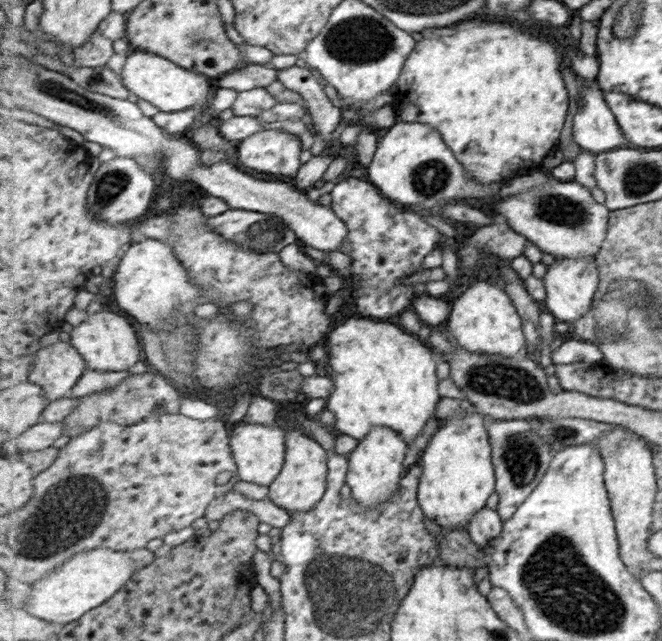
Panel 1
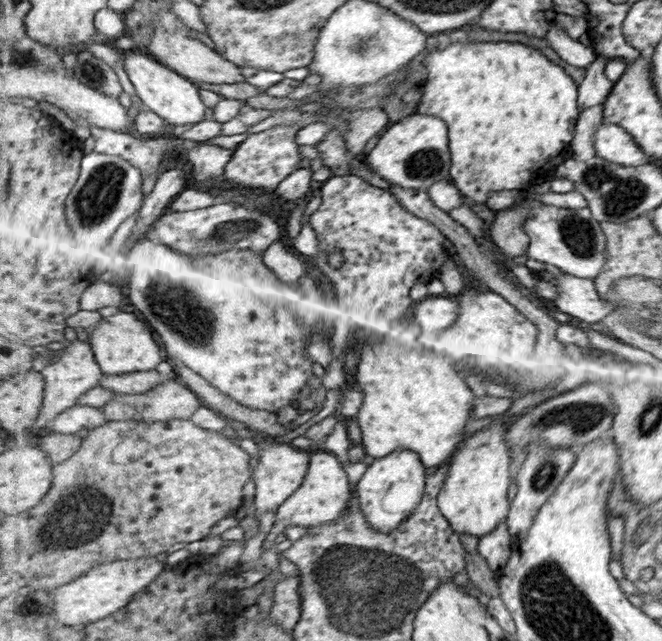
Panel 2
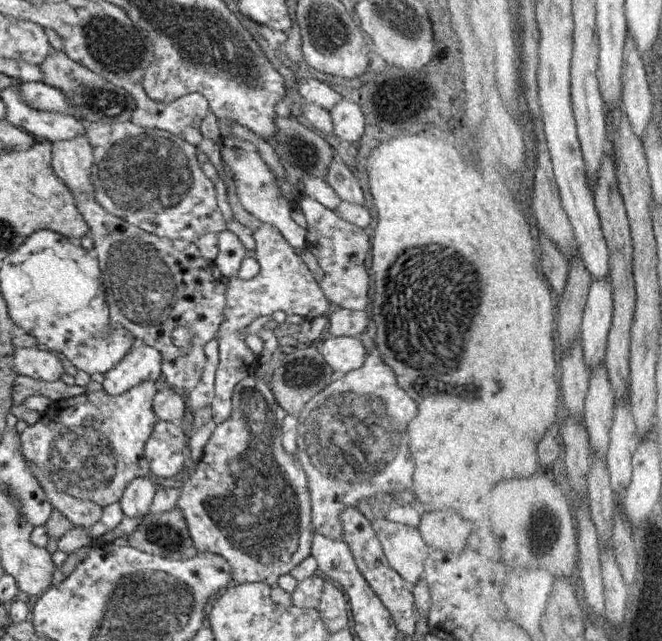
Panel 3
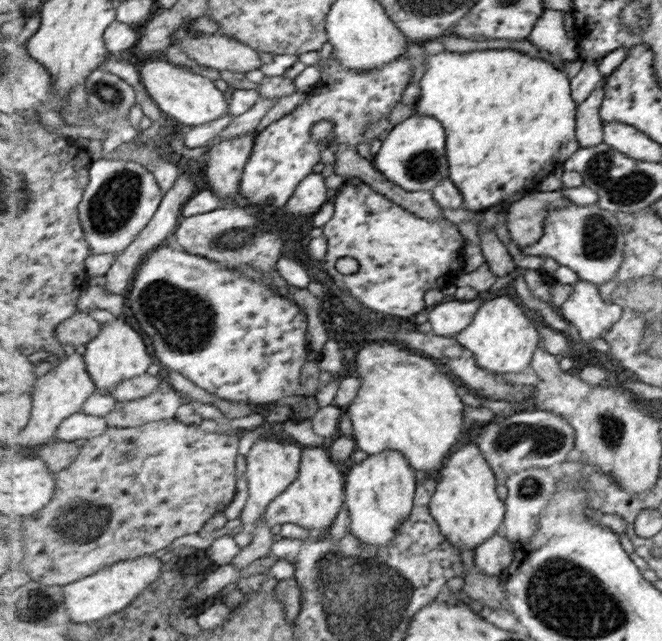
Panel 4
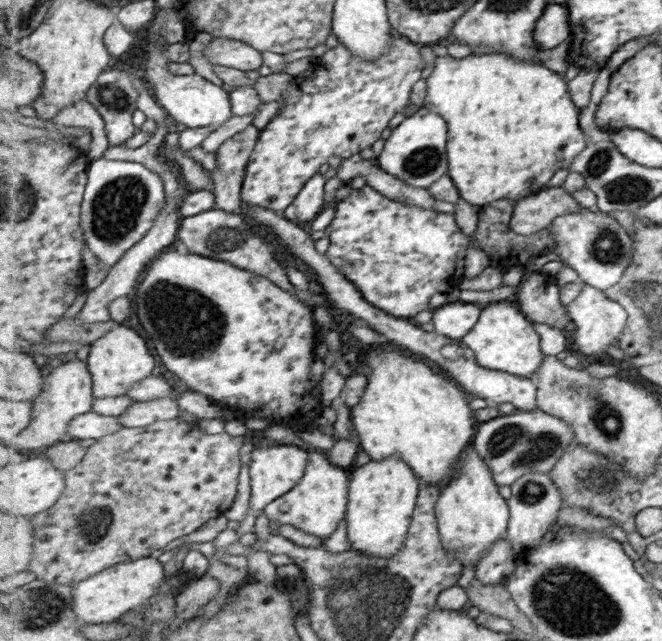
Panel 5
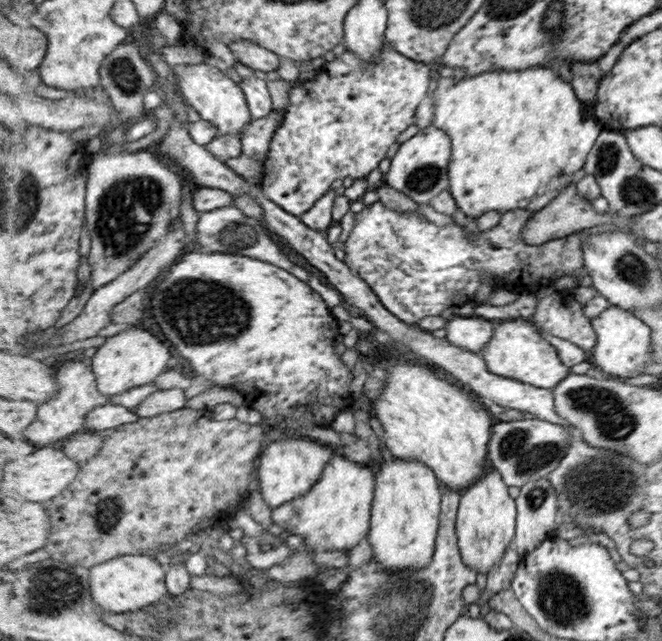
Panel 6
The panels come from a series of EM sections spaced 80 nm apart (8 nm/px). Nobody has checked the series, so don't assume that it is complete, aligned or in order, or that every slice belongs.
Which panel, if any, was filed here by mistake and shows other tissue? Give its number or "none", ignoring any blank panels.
3

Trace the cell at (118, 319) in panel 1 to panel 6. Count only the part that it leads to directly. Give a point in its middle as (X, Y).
(131, 359)

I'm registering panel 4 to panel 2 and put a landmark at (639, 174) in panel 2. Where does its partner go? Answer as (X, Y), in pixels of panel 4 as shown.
(646, 162)

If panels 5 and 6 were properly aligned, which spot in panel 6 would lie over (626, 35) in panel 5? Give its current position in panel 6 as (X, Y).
(627, 19)

